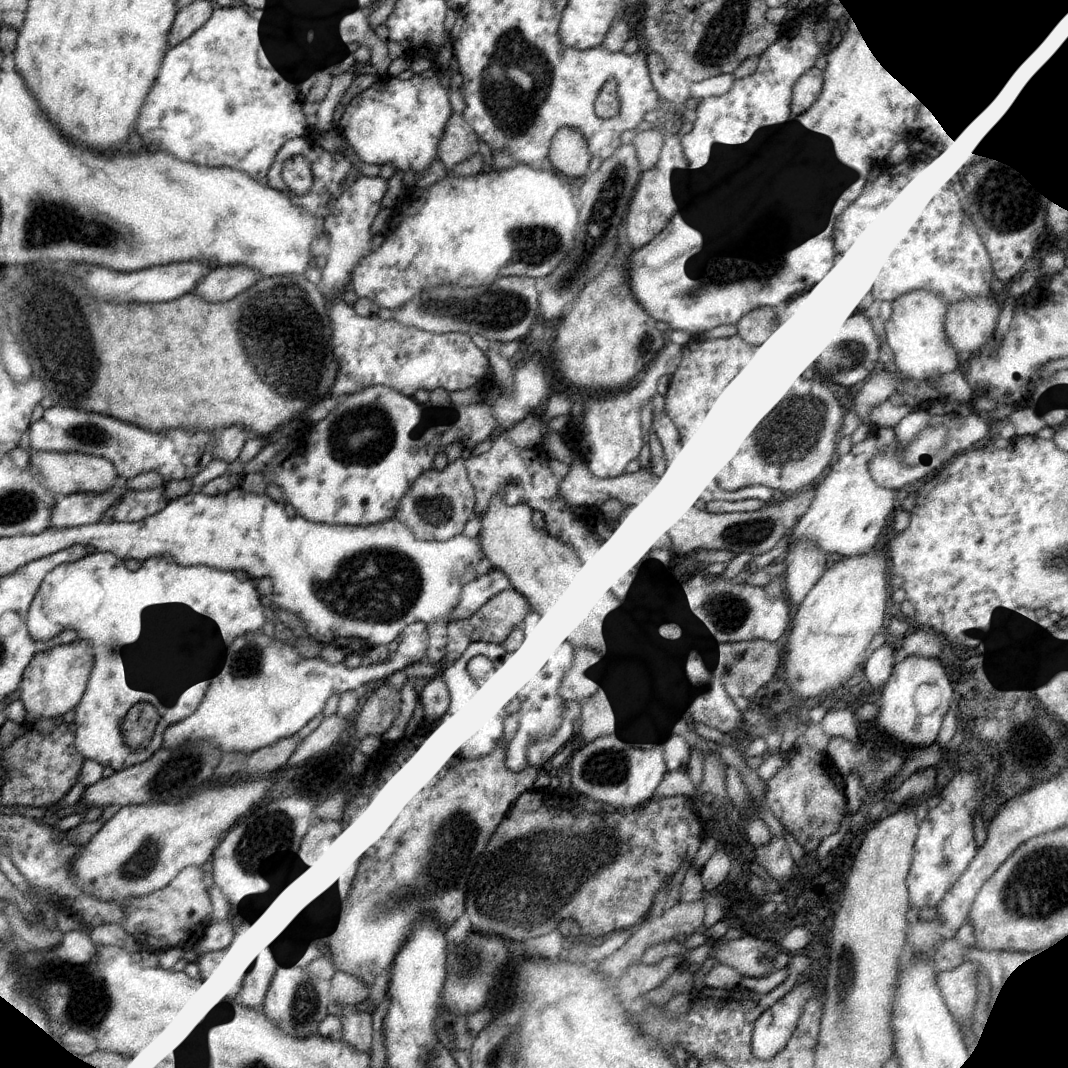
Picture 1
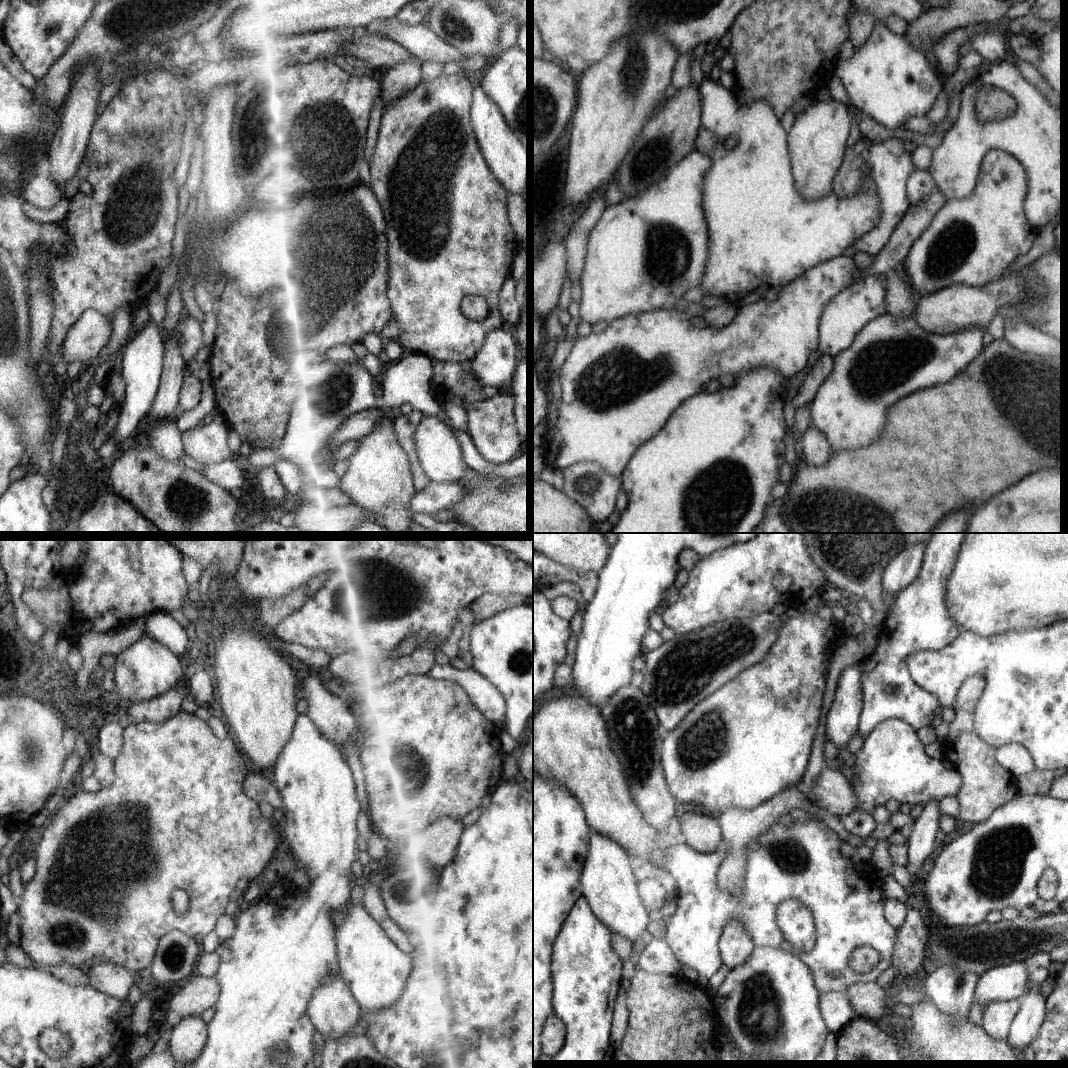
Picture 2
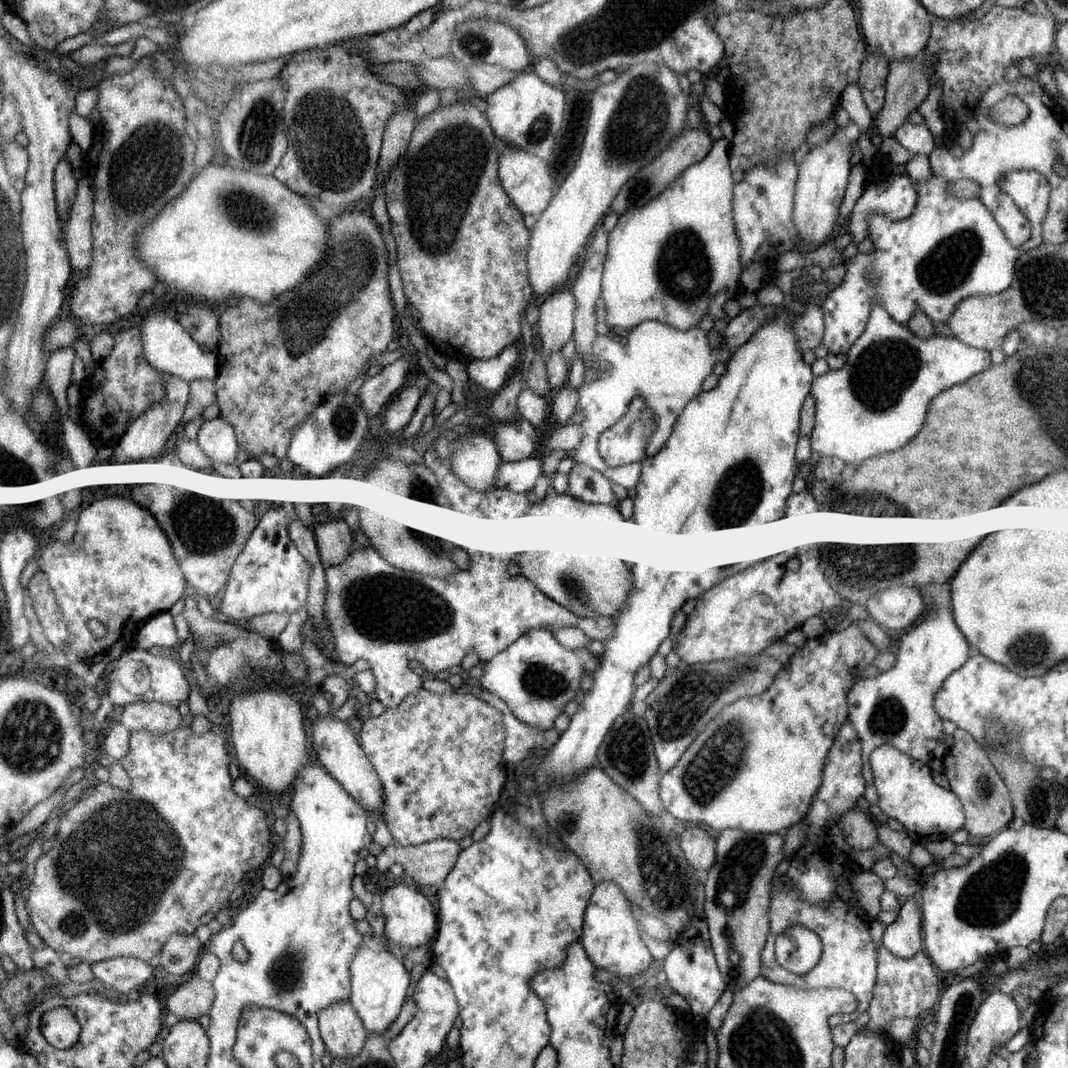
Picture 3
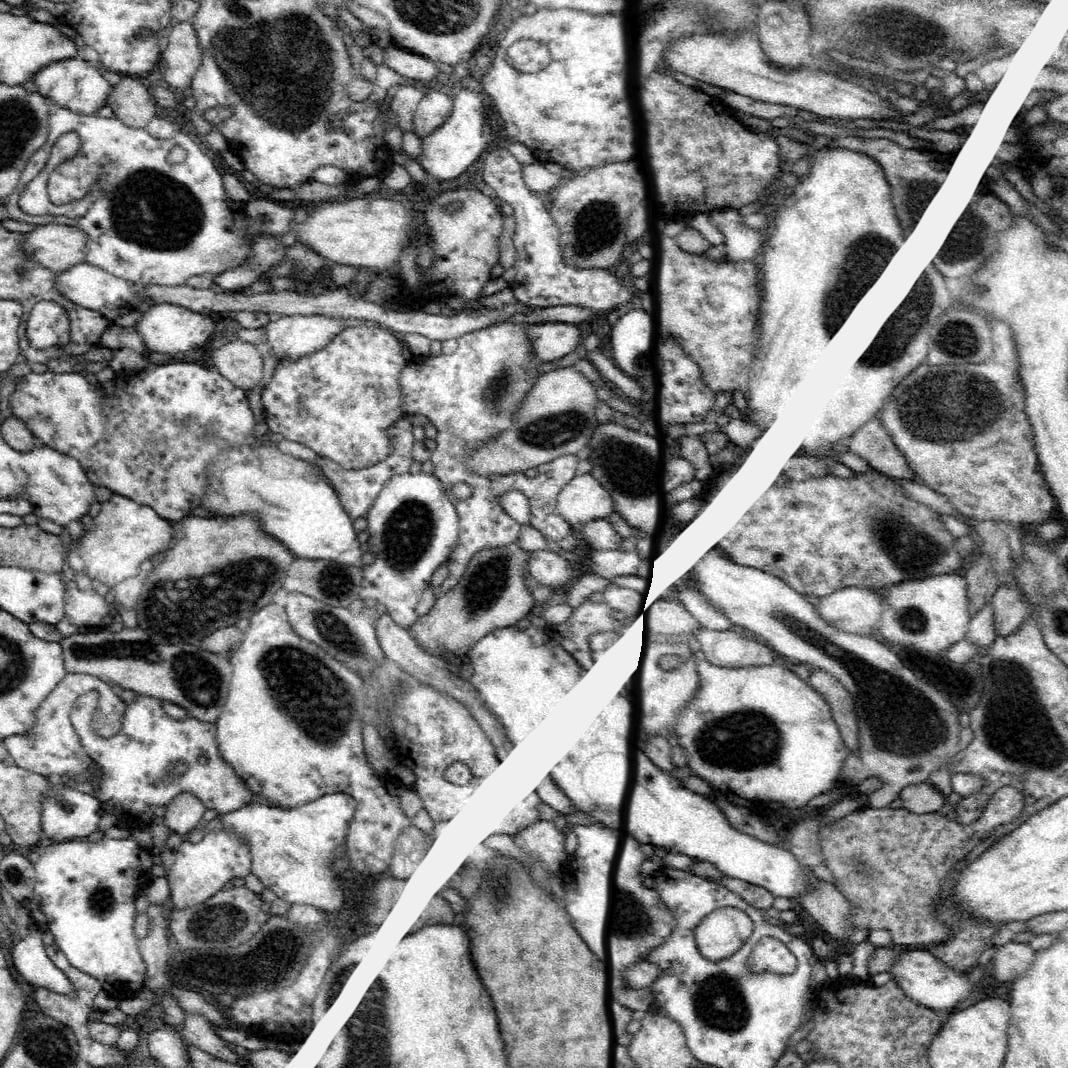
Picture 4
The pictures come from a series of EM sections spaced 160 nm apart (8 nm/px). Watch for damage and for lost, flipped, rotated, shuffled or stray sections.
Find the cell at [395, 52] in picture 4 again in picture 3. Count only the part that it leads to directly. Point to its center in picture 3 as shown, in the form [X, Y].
[141, 676]

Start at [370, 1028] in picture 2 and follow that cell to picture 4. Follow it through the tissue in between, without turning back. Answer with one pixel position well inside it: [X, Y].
[48, 327]

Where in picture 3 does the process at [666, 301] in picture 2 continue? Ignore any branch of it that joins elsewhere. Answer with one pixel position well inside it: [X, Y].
[664, 262]

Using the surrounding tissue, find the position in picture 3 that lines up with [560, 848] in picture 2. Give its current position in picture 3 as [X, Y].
[561, 878]

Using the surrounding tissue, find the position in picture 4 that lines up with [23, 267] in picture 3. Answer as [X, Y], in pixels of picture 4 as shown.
[852, 67]

